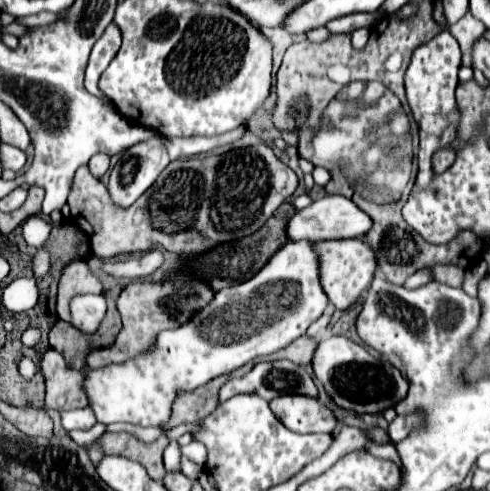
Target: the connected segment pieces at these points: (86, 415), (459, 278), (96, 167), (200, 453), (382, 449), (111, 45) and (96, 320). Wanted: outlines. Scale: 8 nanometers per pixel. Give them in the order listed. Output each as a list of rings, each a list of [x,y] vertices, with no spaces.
[[[85,407],[85,409],[75,409],[75,411],[61,411],[61,423],[67,431],[73,431],[73,429],[91,429],[97,421],[95,421],[93,411]]]
[[[435,265],[431,267],[433,273],[435,273],[435,281],[439,283],[445,283],[445,285],[453,285],[453,287],[461,287],[463,283],[463,269],[455,267],[455,265]]]
[[[97,153],[97,155],[91,157],[91,161],[89,161],[89,171],[91,171],[97,179],[101,179],[107,169],[109,169],[109,155]]]
[[[192,441],[186,446],[181,446],[180,450],[182,455],[204,467],[205,461],[207,460],[207,449],[202,443]]]
[[[369,443],[367,451],[369,451],[371,455],[375,455],[375,457],[379,457],[379,459],[389,459],[389,461],[397,463],[397,465],[399,465],[399,469],[401,469],[401,473],[403,473],[401,459],[399,459],[397,449],[395,449],[395,445],[393,445],[393,443],[389,443],[389,445],[375,445],[375,443]]]
[[[111,23],[107,27],[107,31],[103,33],[103,37],[95,43],[91,57],[89,57],[89,65],[87,65],[87,73],[85,73],[85,87],[99,99],[107,101],[105,95],[99,91],[97,81],[101,77],[101,73],[107,69],[107,65],[111,63],[111,59],[117,55],[121,47],[121,31],[115,23]]]
[[[75,295],[69,303],[71,325],[83,333],[93,334],[101,324],[107,303],[103,295]]]

